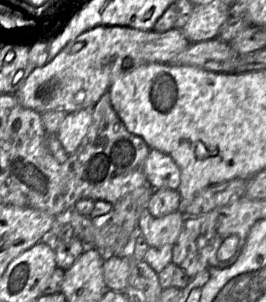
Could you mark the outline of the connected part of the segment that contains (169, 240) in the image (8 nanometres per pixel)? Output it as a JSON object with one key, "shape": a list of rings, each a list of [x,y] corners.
{"shape":[[[146,208],[139,217],[138,233],[144,237],[150,247],[174,245],[181,232],[184,218],[184,213],[180,211],[155,217]]]}

